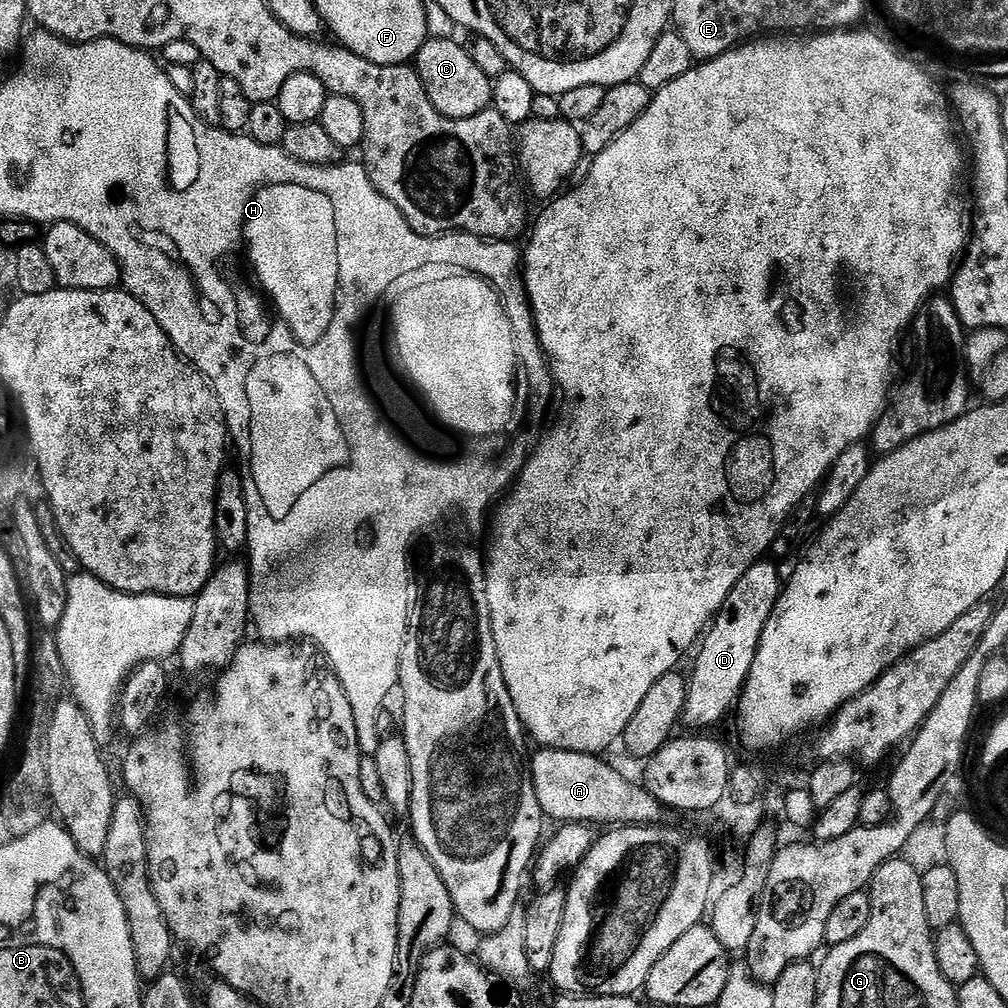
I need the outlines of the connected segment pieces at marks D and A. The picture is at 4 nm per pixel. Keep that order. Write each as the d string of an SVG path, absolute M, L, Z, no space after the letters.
M768 558L757 560L738 582L734 582L734 590L726 594L726 602L722 602L699 641L700 653L692 664L692 676L687 677L685 704L680 714L683 726L688 727L685 729L712 730L708 728L737 707L750 666L754 666L754 654L758 654L762 642L762 630L766 630L766 622L781 591L776 564Z
M561 748L539 749L540 753L530 760L530 775L532 785L538 794L538 802L542 806L545 817L556 822L593 822L592 820L605 820L608 826L640 826L652 816L654 801L647 788L639 783L631 784L626 777L620 776L616 768L611 768L606 761L600 760L599 755L591 752L571 752Z

